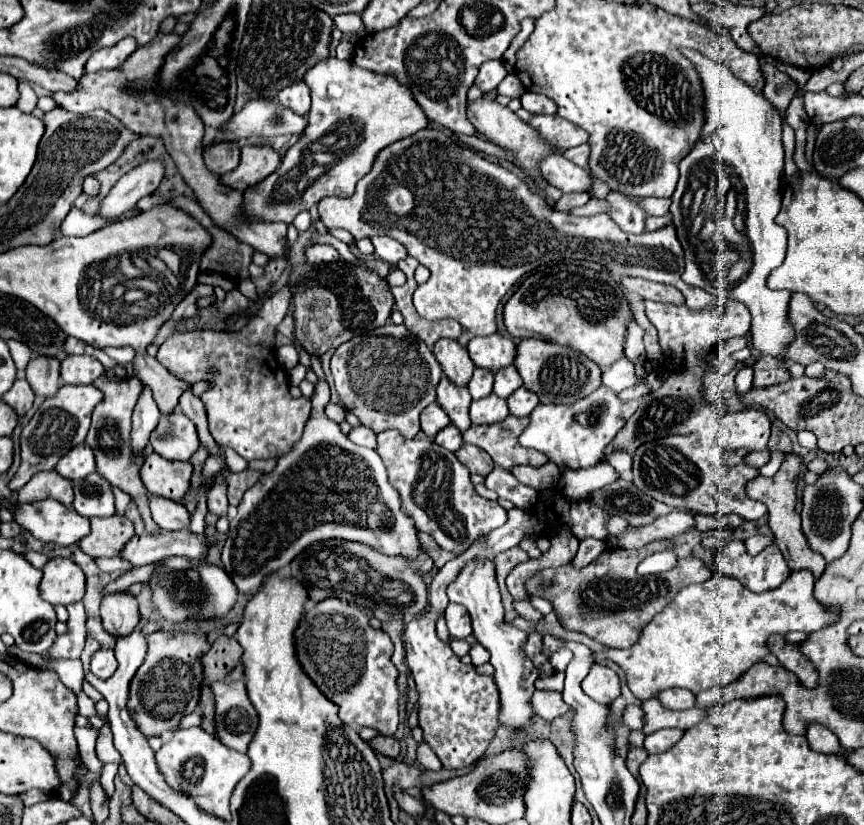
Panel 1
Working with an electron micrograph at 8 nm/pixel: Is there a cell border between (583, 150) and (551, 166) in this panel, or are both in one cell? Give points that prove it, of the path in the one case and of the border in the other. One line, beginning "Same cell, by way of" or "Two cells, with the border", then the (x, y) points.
Two cells, with the border (562, 152), (563, 156), (565, 156), (567, 160), (573, 162), (574, 165), (580, 166), (582, 169), (585, 170), (589, 169)

